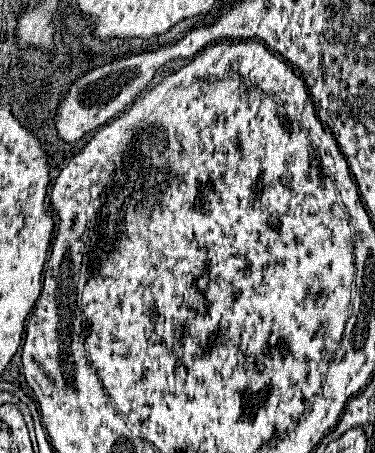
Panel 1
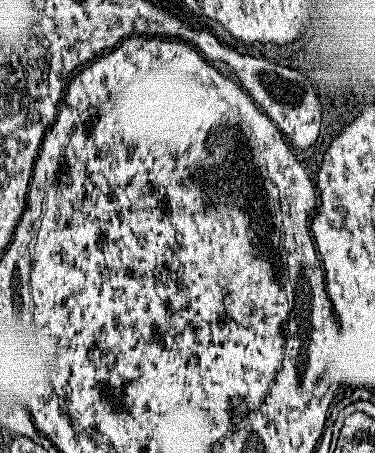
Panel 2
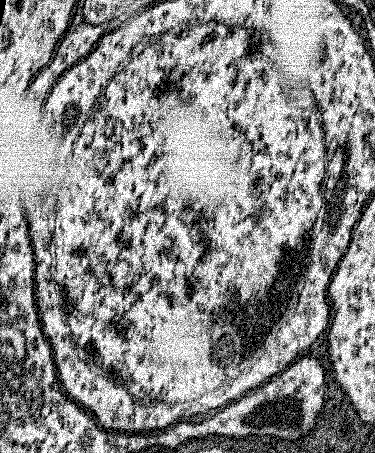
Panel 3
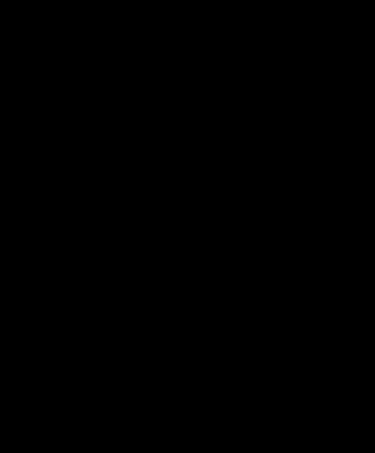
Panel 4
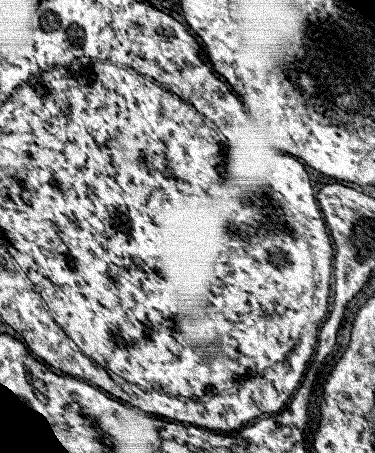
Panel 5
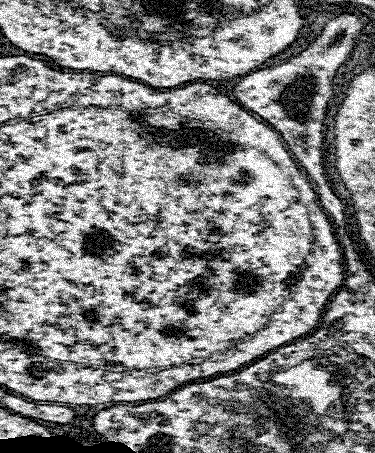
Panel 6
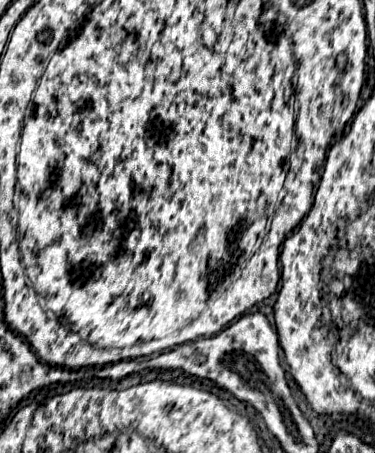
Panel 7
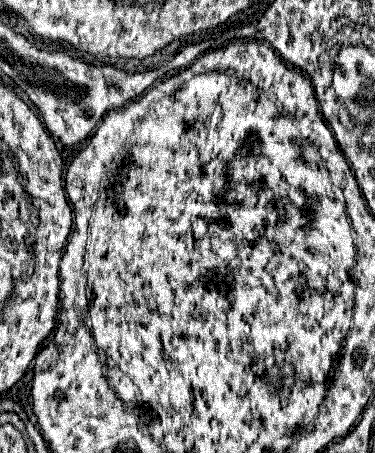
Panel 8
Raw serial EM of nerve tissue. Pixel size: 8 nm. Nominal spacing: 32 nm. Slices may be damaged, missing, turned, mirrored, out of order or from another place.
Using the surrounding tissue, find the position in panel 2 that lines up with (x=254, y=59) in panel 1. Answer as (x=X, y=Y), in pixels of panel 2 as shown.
(x=135, y=56)

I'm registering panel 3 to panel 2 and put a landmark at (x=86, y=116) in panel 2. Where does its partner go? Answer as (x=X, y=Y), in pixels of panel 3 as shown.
(x=84, y=354)

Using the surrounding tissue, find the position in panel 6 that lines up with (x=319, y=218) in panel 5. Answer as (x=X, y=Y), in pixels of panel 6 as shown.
(x=250, y=118)

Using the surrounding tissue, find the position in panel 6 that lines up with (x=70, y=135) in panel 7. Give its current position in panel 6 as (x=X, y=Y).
(x=126, y=324)

